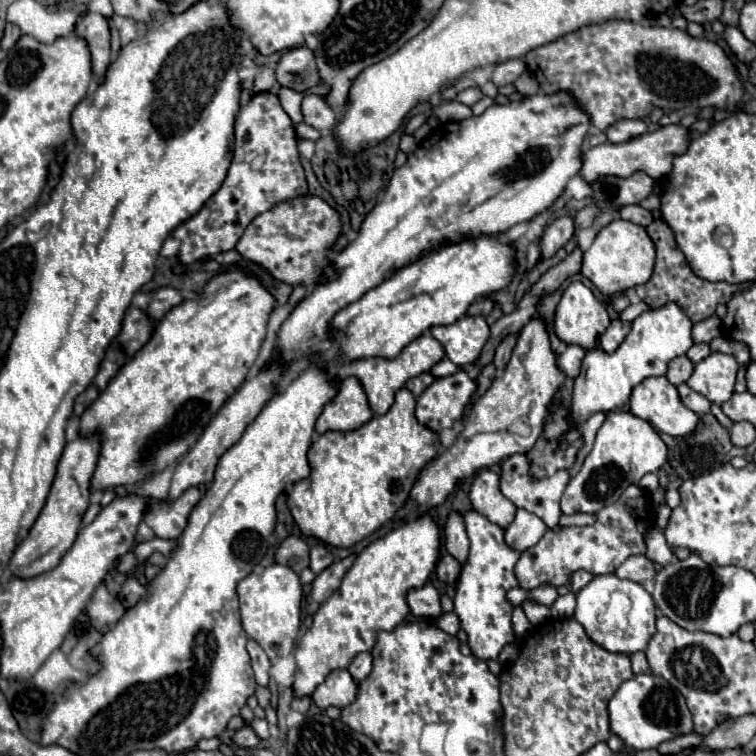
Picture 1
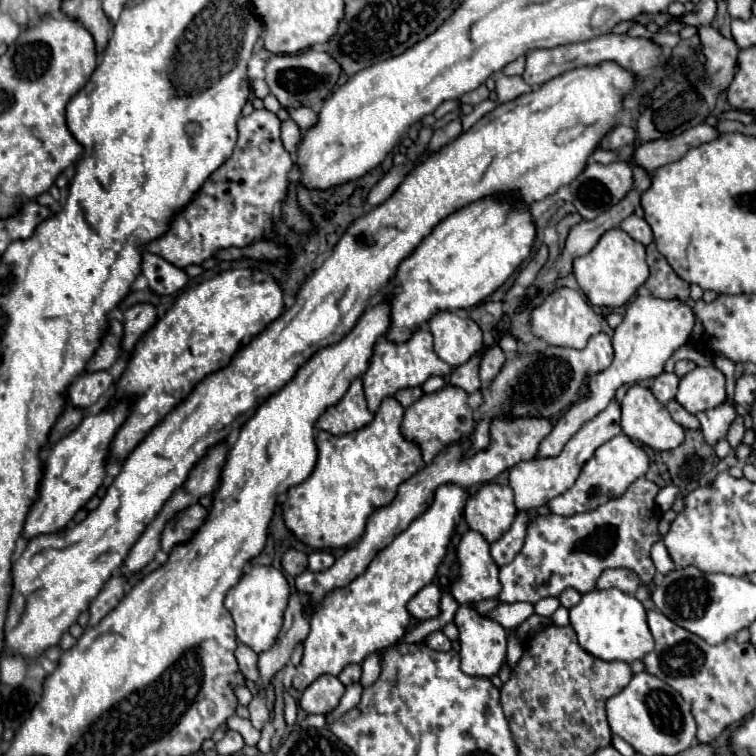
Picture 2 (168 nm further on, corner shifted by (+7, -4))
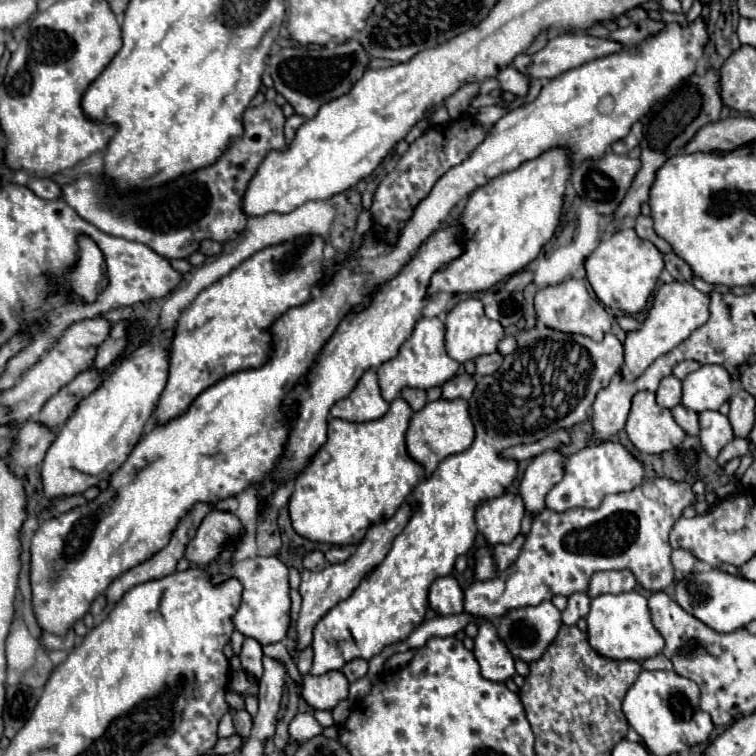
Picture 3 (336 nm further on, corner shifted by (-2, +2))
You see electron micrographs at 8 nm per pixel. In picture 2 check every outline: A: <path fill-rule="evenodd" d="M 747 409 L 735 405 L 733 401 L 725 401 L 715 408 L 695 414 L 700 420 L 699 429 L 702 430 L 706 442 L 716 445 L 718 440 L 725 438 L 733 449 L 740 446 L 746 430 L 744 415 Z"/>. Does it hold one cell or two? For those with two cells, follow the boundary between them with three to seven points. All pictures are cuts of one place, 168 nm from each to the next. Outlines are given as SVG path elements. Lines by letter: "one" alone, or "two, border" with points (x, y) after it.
A: two, border (736, 405), (737, 415), (729, 425), (725, 438)

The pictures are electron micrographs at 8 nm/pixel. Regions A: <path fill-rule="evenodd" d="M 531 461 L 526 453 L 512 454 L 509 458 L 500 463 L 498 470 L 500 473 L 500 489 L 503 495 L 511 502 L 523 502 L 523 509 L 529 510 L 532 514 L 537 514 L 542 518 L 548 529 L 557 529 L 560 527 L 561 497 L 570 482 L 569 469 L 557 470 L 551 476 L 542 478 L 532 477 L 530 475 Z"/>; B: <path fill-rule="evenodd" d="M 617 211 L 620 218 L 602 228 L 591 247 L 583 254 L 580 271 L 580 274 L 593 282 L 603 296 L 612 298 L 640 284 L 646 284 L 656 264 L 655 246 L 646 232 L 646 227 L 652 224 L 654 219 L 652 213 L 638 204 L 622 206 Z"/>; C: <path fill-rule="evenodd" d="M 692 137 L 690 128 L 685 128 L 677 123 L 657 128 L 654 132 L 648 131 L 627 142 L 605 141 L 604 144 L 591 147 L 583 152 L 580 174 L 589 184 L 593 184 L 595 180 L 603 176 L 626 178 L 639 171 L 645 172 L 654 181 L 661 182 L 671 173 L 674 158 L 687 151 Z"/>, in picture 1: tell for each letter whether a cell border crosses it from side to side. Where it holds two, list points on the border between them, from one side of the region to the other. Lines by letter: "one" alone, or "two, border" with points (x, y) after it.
A: one
B: two, border (620, 218), (627, 219), (645, 228)
C: one

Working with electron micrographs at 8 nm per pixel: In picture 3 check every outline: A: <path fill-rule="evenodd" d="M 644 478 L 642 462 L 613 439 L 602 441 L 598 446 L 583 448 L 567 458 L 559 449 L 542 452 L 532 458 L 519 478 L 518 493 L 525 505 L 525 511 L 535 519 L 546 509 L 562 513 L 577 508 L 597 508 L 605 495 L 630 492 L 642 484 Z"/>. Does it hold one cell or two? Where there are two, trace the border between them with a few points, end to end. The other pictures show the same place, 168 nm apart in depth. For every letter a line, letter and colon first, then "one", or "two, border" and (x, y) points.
A: two, border (566, 458), (561, 478), (546, 494), (546, 508)

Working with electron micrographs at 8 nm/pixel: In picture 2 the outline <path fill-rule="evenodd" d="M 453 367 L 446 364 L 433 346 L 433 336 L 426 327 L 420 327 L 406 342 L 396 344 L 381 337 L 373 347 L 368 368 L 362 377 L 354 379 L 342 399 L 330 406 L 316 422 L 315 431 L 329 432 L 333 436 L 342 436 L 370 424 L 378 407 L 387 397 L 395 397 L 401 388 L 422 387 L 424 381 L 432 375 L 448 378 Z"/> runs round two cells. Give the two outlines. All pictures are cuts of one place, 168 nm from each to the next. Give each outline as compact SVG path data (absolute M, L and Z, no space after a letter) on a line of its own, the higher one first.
M426 327L416 329L408 341L400 344L381 337L374 345L368 368L361 377L368 410L375 413L384 398L395 397L396 392L401 388L422 387L424 381L432 375L448 378L453 369L436 354L433 336Z
M358 377L350 384L342 399L319 416L315 431L342 436L360 430L360 428L370 424L374 417L375 413L368 410L363 392L363 381L361 377Z

